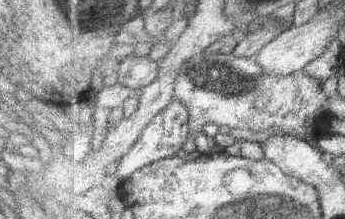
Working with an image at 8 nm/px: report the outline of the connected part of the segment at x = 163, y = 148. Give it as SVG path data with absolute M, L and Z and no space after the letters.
M176 98L176 101L171 103L164 113L156 115L154 121L146 127L146 131L142 133L138 143L132 147L132 151L117 166L116 177L124 182L132 177L136 171L152 165L152 163L182 154L182 145L186 143L187 139L191 139L188 123L190 123L188 106L185 101Z

